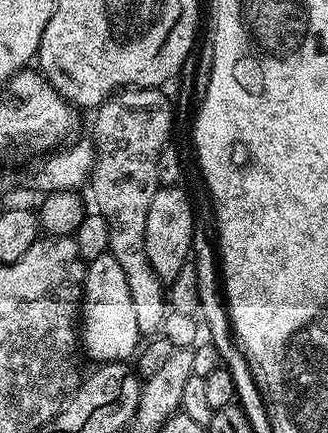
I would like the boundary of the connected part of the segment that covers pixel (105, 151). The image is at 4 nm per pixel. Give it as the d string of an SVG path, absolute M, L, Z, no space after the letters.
M160 88L123 89L106 99L96 110L91 141L94 145L93 173L91 188L93 199L97 202L96 214L102 215L109 230L108 254L119 261L123 274L127 277L127 286L131 289L131 301L135 304L135 321L139 321L139 333L142 337L158 334L165 320L167 310L167 287L151 269L145 252L145 234L147 233L147 209L151 209L151 197L155 197L159 186L157 165L164 147L170 142L173 113L171 105Z

